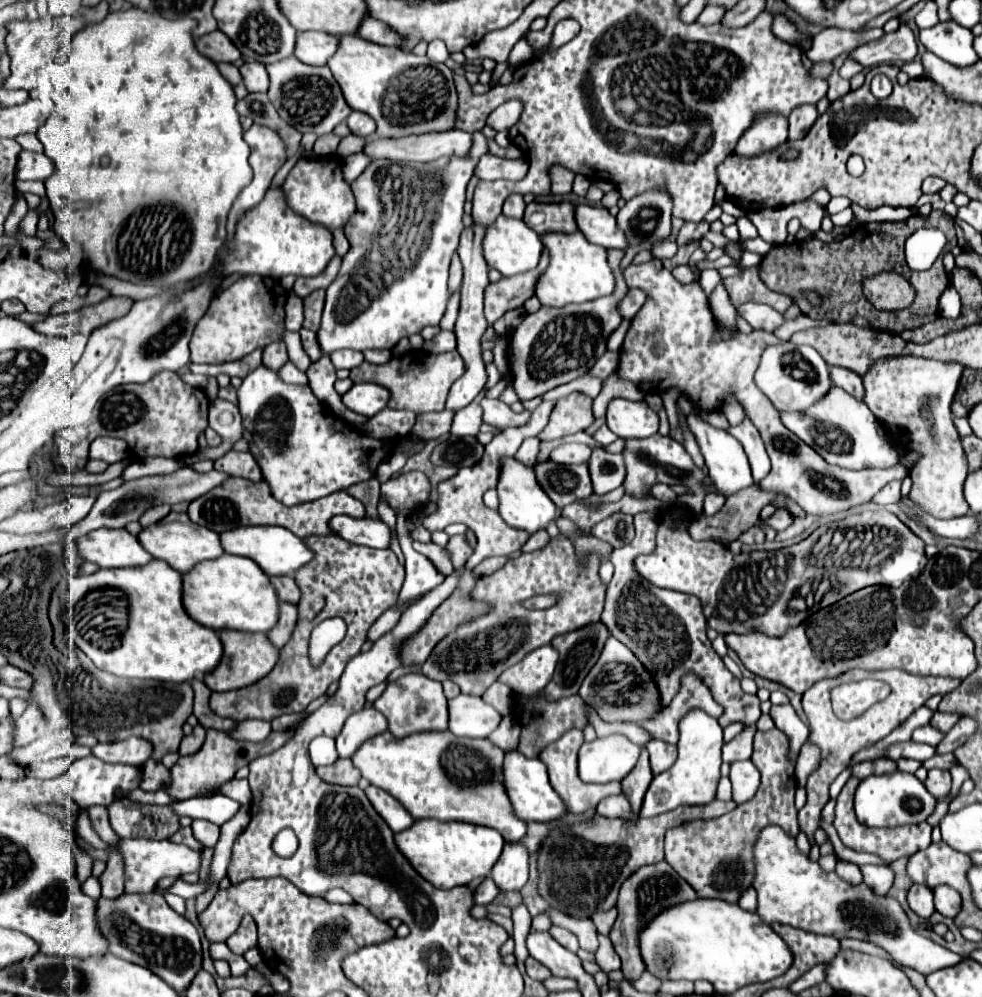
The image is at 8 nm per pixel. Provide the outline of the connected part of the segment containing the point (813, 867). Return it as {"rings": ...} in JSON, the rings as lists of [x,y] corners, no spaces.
{"rings":[[[769,825],[765,829],[759,831],[757,841],[753,845],[753,859],[755,859],[755,879],[753,879],[753,887],[757,891],[757,915],[763,923],[773,925],[773,923],[781,923],[781,925],[791,925],[809,933],[817,933],[817,935],[831,935],[835,939],[859,939],[859,941],[869,941],[873,945],[883,947],[899,965],[911,967],[923,975],[929,975],[937,969],[943,967],[953,967],[955,963],[961,963],[963,957],[933,943],[931,939],[923,937],[921,933],[917,933],[911,927],[911,921],[905,913],[905,909],[901,907],[901,903],[895,897],[887,897],[887,895],[877,895],[869,885],[859,883],[859,885],[851,885],[845,879],[841,879],[835,871],[823,871],[819,867],[817,861],[811,861],[809,855],[805,855],[803,851],[799,851],[795,837],[787,835],[781,827],[777,825]]]}

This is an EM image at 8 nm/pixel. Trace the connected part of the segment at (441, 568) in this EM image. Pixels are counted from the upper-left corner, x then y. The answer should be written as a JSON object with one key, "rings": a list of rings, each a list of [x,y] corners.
{"rings":[[[415,541],[413,543],[413,549],[417,551],[417,553],[421,553],[421,555],[425,555],[433,565],[435,565],[435,569],[441,573],[441,575],[451,575],[453,573],[453,565],[451,565],[451,559],[449,559],[449,555],[447,555],[447,551],[443,549],[443,547],[439,547],[439,545],[435,545],[435,543],[419,543],[419,541]]]}

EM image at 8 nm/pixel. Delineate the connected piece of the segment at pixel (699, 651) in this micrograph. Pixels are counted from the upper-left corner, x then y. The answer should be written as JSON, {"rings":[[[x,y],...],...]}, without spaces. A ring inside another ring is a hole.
{"rings":[[[637,513],[635,539],[629,545],[613,551],[611,563],[615,567],[615,573],[607,587],[601,621],[609,627],[615,639],[633,649],[633,653],[637,653],[645,667],[653,671],[653,679],[657,679],[657,685],[661,687],[665,705],[677,693],[681,675],[685,675],[685,671],[693,671],[705,681],[705,685],[711,689],[713,699],[723,707],[723,715],[719,717],[721,727],[727,727],[731,723],[743,723],[743,727],[751,727],[761,717],[761,701],[757,695],[747,695],[741,691],[739,679],[727,671],[721,657],[711,647],[711,641],[707,637],[707,619],[703,615],[699,599],[693,595],[653,587],[633,569],[633,559],[637,555],[655,551],[657,527],[659,519],[655,513]]]}

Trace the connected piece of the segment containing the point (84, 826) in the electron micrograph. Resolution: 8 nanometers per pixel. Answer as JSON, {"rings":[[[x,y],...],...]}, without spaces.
{"rings":[[[79,809],[77,813],[77,835],[85,841],[89,841],[91,845],[95,847],[101,847],[101,839],[97,837],[97,833],[91,829],[91,823],[89,823],[89,817],[87,817],[87,811],[85,809]]]}

